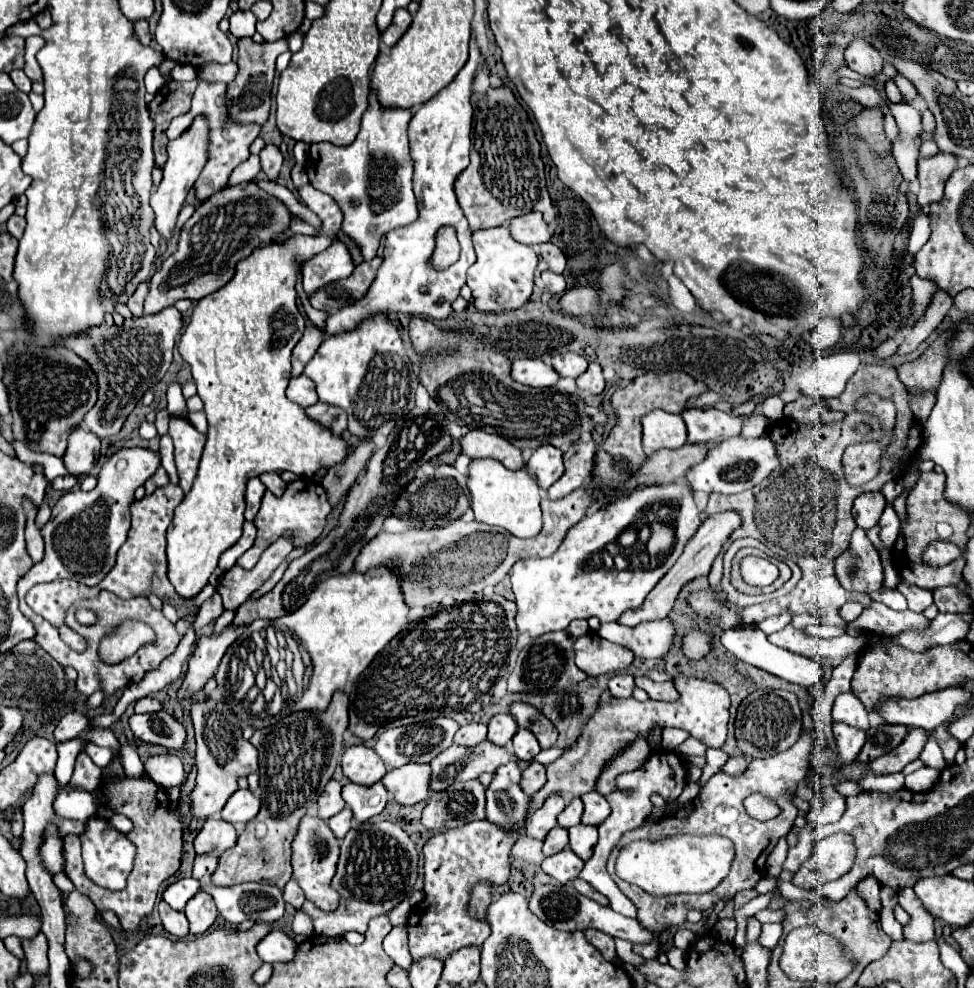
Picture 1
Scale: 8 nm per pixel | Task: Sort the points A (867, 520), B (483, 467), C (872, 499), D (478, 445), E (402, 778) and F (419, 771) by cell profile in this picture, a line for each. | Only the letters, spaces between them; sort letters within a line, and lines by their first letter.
A C
B
D
E F

